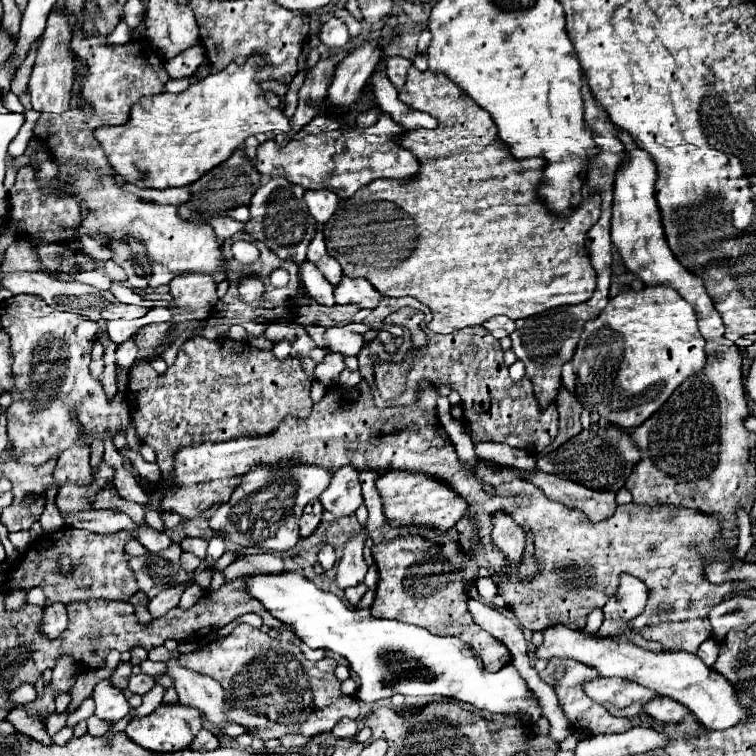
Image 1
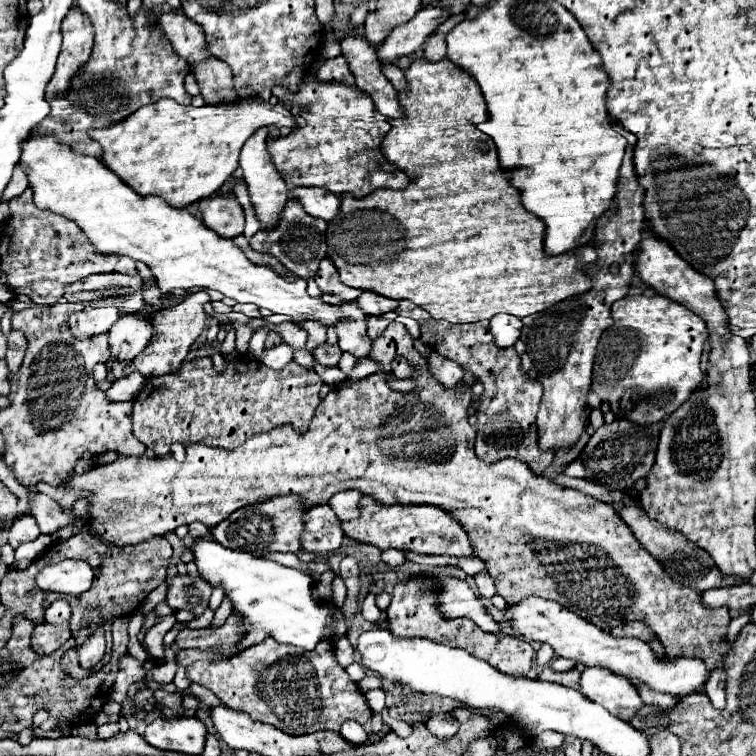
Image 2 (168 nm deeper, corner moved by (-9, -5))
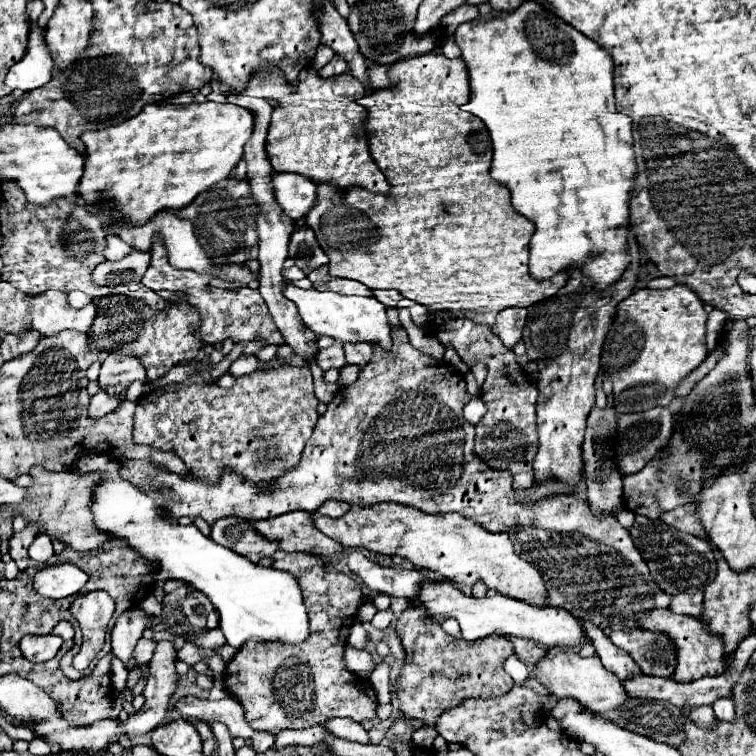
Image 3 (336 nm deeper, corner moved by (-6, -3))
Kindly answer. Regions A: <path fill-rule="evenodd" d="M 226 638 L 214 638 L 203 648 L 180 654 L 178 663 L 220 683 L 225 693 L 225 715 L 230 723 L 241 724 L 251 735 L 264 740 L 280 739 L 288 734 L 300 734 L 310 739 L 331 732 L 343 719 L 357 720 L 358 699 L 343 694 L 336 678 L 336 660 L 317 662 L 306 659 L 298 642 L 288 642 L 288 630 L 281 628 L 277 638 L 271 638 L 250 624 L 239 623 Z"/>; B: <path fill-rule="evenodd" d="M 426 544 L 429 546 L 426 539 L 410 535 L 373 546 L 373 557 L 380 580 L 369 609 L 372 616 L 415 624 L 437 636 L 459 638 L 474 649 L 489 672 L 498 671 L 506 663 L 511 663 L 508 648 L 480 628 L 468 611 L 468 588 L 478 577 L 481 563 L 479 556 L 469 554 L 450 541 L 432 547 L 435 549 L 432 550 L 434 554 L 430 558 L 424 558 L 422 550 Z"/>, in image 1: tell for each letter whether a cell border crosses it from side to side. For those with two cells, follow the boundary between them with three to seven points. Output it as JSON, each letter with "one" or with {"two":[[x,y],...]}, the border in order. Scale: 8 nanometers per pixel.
{"A":"one","B":"one"}

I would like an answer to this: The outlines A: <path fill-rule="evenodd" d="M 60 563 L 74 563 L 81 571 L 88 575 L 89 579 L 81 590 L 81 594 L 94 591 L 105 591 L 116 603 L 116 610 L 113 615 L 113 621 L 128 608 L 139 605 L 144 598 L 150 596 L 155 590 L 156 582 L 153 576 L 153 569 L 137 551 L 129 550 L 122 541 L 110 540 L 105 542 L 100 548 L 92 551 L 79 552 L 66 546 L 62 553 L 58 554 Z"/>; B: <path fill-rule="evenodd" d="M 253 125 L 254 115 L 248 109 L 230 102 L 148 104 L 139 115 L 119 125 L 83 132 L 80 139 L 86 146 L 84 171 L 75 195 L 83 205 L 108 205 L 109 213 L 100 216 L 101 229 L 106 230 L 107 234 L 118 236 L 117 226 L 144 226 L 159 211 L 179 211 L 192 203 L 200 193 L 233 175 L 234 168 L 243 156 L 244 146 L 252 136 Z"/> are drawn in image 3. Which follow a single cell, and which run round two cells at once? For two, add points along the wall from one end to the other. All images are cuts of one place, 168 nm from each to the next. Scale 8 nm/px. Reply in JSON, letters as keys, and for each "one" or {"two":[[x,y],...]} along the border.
{"A":"one","B":"one"}

